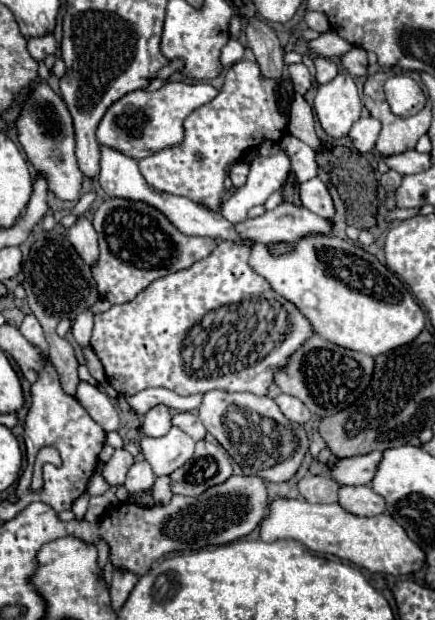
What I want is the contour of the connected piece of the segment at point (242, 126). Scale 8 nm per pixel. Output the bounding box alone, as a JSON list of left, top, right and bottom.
[138,60,288,210]

